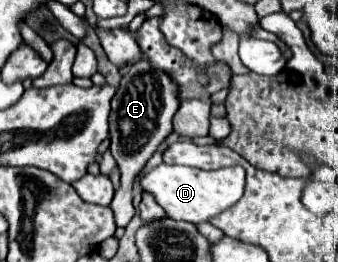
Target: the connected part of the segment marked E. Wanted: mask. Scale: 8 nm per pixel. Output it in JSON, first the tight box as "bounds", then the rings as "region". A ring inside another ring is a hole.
{"bounds":[110,59,178,227],"region":[[[142,59],[140,63],[124,71],[120,87],[112,97],[112,113],[110,113],[110,137],[112,137],[110,151],[122,171],[122,187],[110,203],[118,227],[126,227],[134,215],[132,207],[134,179],[144,167],[144,163],[158,149],[158,145],[172,133],[172,117],[176,109],[178,109],[176,87],[172,87],[172,79],[168,79],[164,71],[152,69],[148,59]]]}

